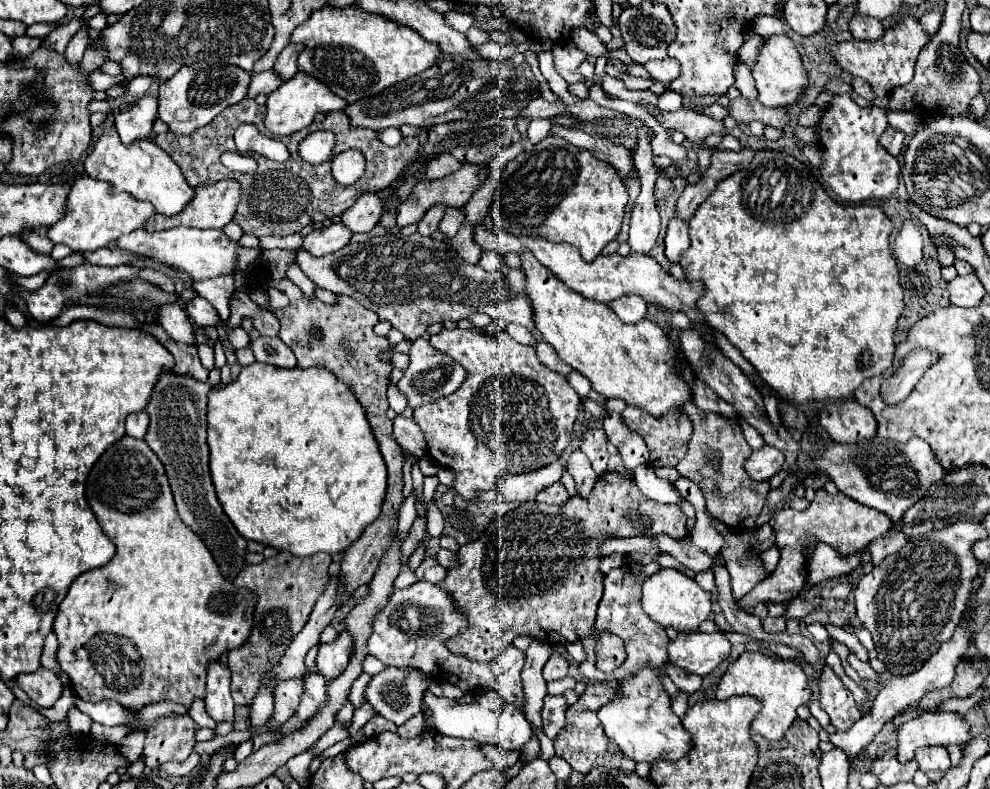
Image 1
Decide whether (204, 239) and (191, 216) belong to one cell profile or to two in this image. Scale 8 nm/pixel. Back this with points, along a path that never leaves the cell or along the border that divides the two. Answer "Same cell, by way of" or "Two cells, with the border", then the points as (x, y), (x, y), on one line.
Two cells, with the border (144, 227), (146, 229), (146, 232), (151, 233), (169, 230), (170, 228), (175, 228), (176, 226), (189, 226), (201, 229), (223, 229)

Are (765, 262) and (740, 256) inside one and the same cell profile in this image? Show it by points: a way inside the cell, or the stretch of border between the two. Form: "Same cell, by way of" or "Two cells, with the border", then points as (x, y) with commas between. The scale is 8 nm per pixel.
Same cell, by way of (752, 262)

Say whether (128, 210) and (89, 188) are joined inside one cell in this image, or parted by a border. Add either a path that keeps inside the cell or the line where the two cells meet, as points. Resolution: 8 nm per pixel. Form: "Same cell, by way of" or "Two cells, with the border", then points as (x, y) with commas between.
Same cell, by way of (109, 204)

